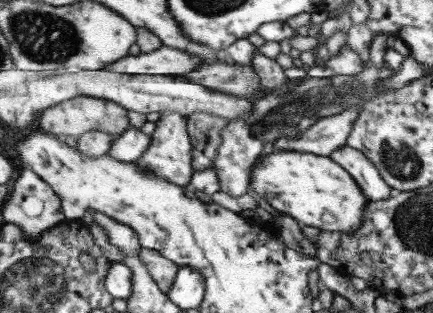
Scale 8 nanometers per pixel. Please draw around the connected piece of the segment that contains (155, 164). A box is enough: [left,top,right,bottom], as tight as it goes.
[138,112,195,186]

